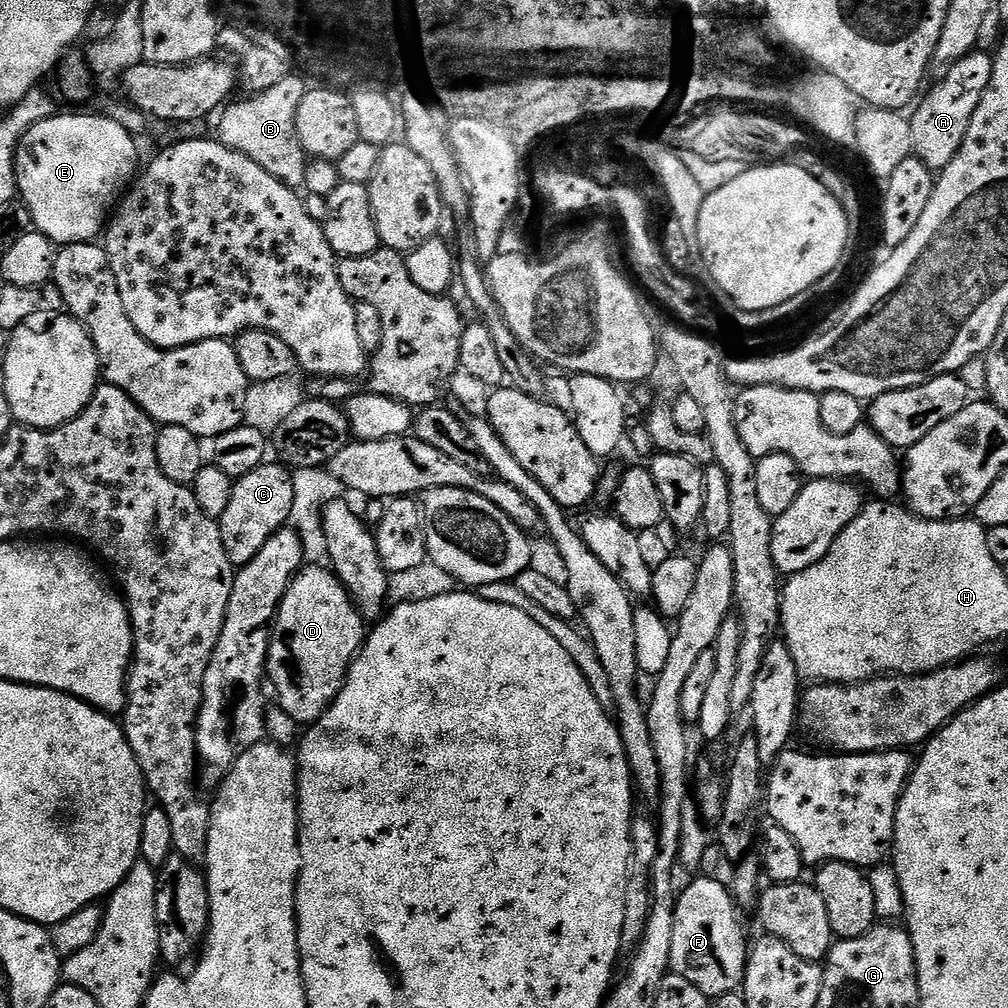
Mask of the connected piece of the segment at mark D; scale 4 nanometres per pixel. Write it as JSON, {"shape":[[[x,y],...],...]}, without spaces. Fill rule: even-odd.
{"shape":[[[305,566],[293,576],[292,585],[286,590],[280,607],[276,610],[276,619],[270,631],[272,641],[268,647],[267,683],[270,688],[272,684],[276,691],[281,710],[290,714],[297,725],[311,726],[322,718],[322,714],[326,714],[328,707],[338,698],[344,679],[348,676],[348,667],[364,646],[366,621],[331,567]]]}

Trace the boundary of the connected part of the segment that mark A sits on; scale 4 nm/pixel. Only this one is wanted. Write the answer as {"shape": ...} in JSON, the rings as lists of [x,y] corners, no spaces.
{"shape":[[[974,50],[970,54],[963,56],[961,60],[956,60],[954,63],[947,65],[945,72],[948,73],[928,93],[925,91],[919,97],[918,103],[915,105],[915,108],[917,107],[916,113],[911,113],[912,150],[914,155],[927,168],[943,170],[952,161],[954,154],[958,154],[958,150],[966,138],[966,130],[970,126],[970,118],[974,118],[974,110],[978,110],[978,106],[982,102],[982,94],[986,94],[986,86],[990,86],[993,57],[989,53],[987,56],[986,53],[980,51]]]}

